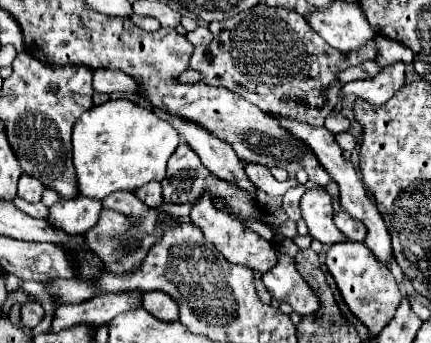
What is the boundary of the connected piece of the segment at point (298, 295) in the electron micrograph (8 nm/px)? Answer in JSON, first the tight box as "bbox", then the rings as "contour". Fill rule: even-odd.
{"bbox":[261,253,319,315],"contour":[[[277,253],[277,265],[269,273],[263,273],[261,281],[265,283],[273,299],[291,305],[291,309],[299,315],[315,313],[319,309],[315,293],[311,291],[307,281],[299,277],[299,271],[295,269],[295,263],[289,255]]]}

